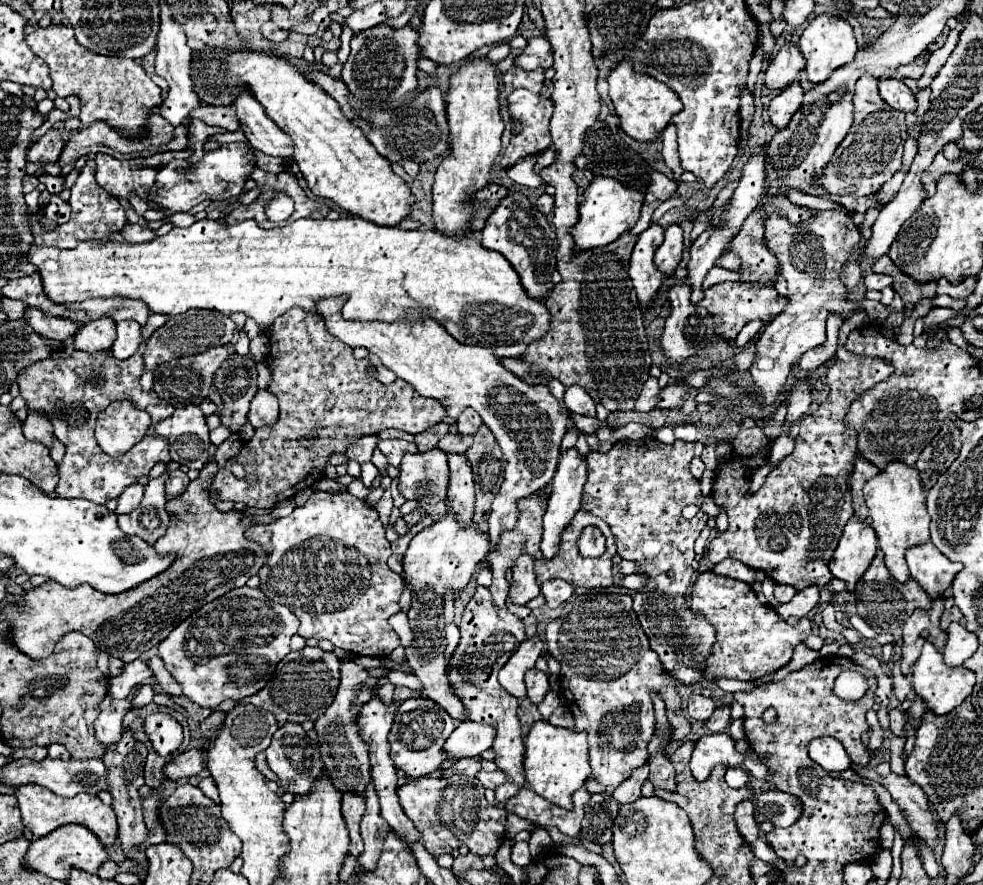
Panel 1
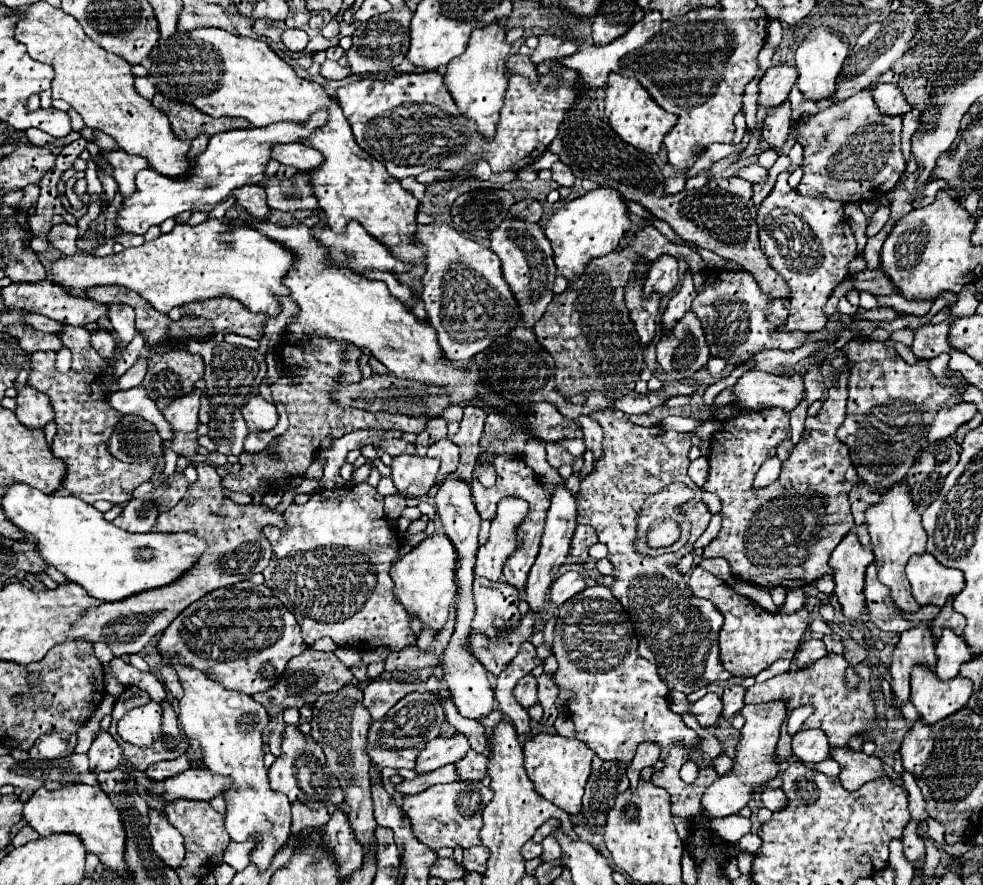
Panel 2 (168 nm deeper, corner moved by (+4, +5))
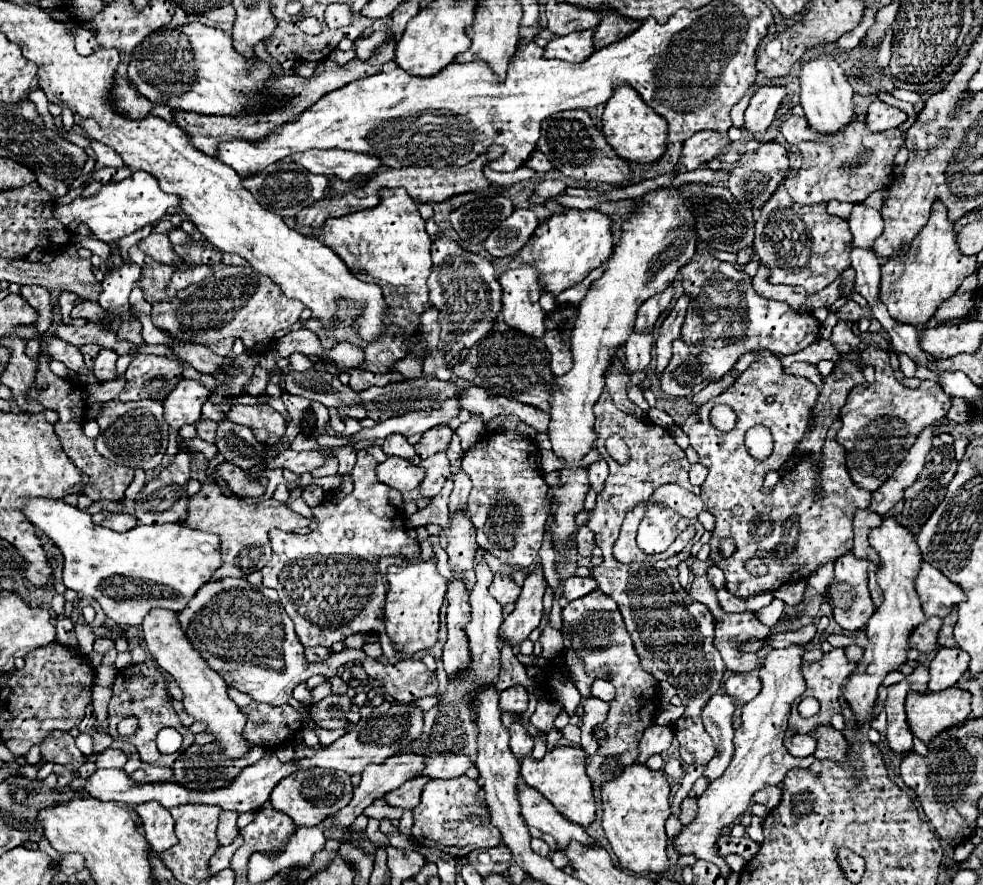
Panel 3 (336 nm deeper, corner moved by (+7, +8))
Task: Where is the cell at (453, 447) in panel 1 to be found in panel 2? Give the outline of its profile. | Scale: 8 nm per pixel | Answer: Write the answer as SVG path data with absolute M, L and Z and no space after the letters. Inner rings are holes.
M443 438L443 440L439 440L437 444L429 446L427 456L441 460L441 468L439 468L439 474L437 474L437 484L439 484L447 474L455 472L457 464L459 464L459 454L461 454L461 448L459 448L455 442L451 442L449 438Z

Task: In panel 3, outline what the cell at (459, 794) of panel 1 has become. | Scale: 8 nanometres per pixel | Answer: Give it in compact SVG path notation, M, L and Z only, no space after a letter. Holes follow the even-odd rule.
M466 775L448 779L448 781L432 779L424 785L422 801L414 809L412 837L424 847L436 847L436 849L442 849L442 851L456 847L458 851L444 851L444 853L450 853L452 857L464 857L464 855L472 853L474 849L498 847L500 841L502 841L498 829L488 819L488 807L486 807L486 801L484 801L482 787ZM470 813L482 813L484 825L478 827L478 825L470 823L468 821Z

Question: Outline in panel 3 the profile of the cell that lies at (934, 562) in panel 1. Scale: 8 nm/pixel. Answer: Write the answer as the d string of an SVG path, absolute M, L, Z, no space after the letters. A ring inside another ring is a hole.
M922 563L922 569L916 577L916 591L926 617L946 617L952 607L966 601L966 595L962 589L958 589L958 585L948 581L942 573L938 573L938 569L926 563Z

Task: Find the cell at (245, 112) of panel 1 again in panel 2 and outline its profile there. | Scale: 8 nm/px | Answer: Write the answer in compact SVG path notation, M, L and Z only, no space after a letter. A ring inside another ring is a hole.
M293 142L293 144L275 144L271 148L271 158L275 158L277 162L285 164L285 166L293 166L299 168L303 172L309 172L311 168L317 168L323 160L323 156L315 150L309 148L301 142Z

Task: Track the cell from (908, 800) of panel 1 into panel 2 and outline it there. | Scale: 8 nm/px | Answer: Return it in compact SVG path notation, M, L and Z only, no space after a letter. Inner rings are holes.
M831 748L831 758L841 766L841 784L845 790L857 790L865 782L885 776L883 762L877 756L867 756L851 748Z

